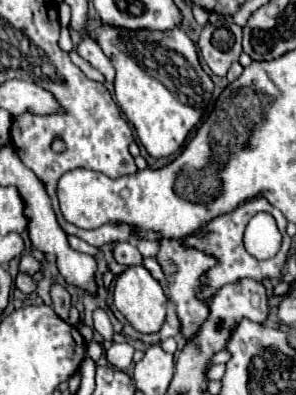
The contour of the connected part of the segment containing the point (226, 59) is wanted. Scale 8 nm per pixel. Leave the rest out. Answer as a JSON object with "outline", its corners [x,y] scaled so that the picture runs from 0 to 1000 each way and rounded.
{"outline":[[[693,63],[693,73],[679,78],[679,94],[672,94],[672,124],[679,124],[679,139],[693,149],[693,159],[706,165],[706,175],[740,190],[740,195],[760,195],[780,159],[807,149],[807,134],[814,134],[814,73],[801,73],[794,63],[774,68],[774,84],[780,84],[780,114],[794,114],[794,124],[747,124],[740,114],[726,114],[720,94],[726,94],[726,78],[740,68],[733,63]]]}

